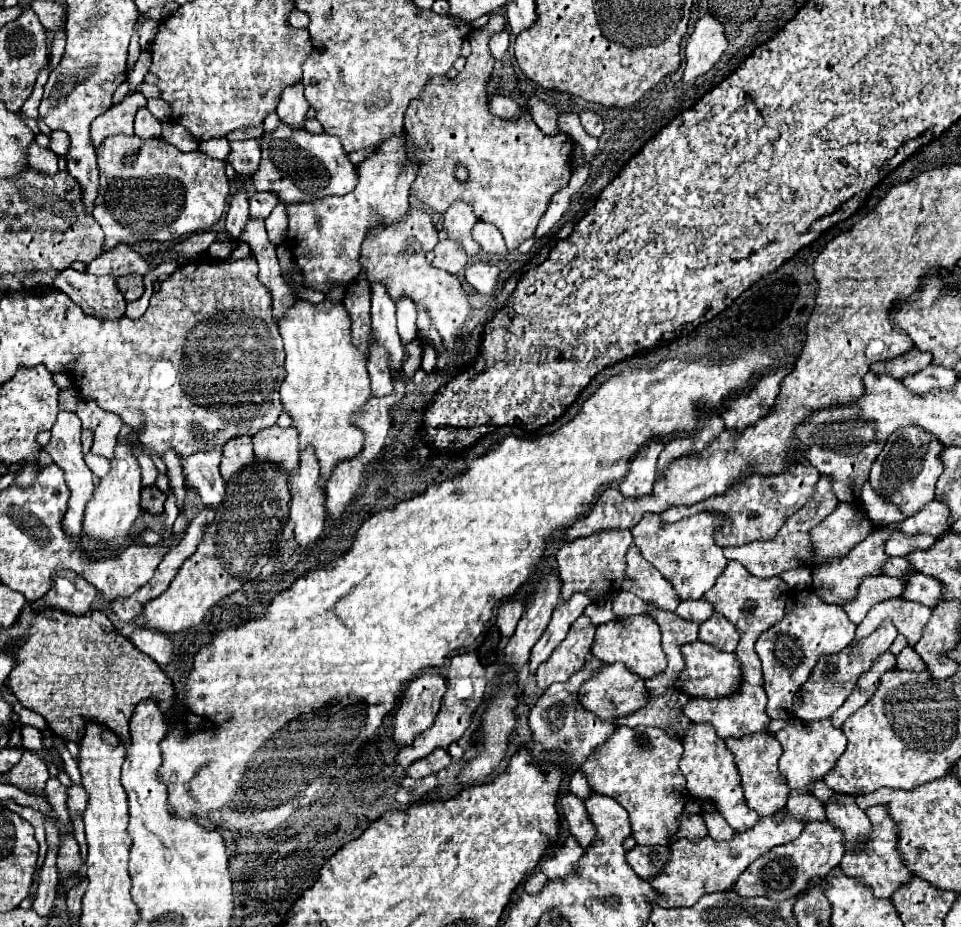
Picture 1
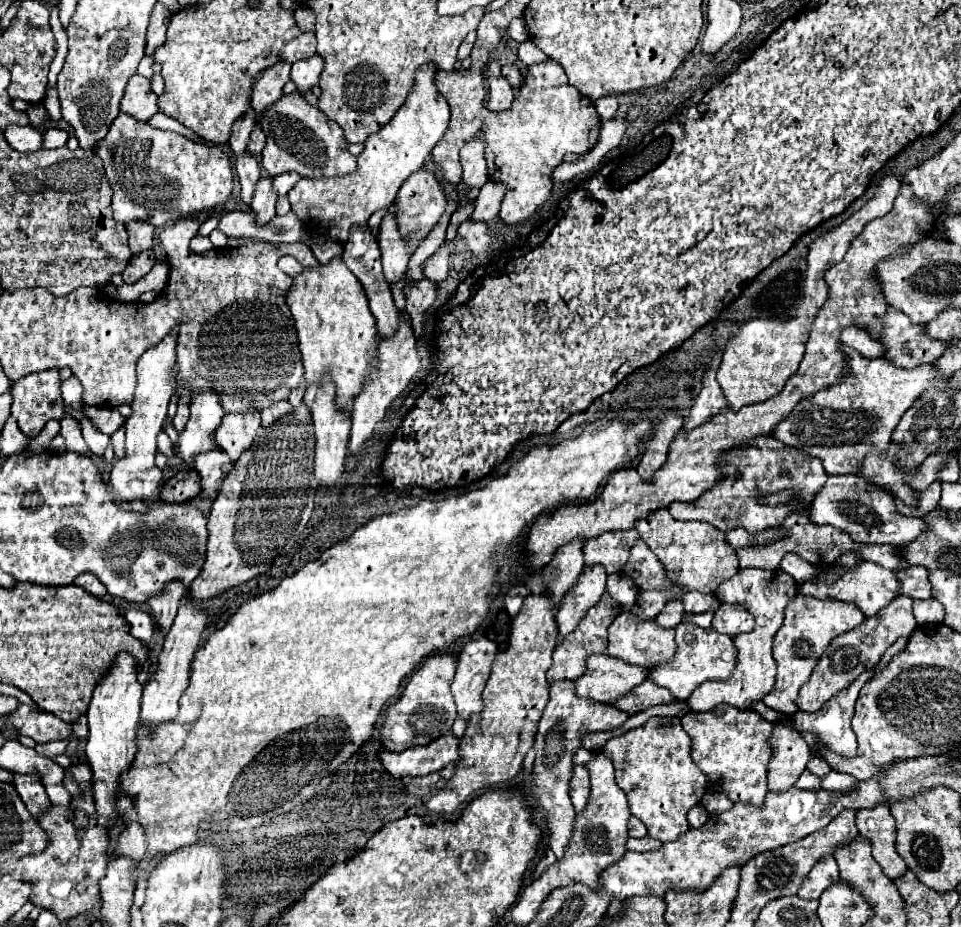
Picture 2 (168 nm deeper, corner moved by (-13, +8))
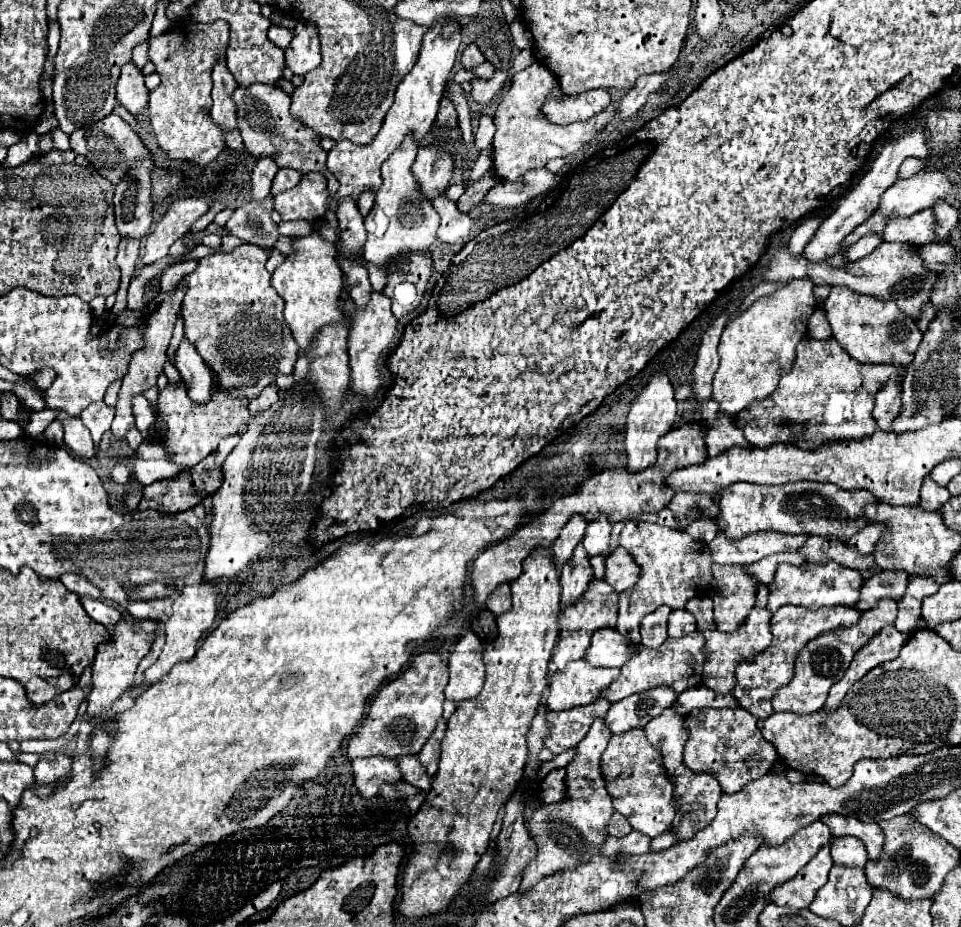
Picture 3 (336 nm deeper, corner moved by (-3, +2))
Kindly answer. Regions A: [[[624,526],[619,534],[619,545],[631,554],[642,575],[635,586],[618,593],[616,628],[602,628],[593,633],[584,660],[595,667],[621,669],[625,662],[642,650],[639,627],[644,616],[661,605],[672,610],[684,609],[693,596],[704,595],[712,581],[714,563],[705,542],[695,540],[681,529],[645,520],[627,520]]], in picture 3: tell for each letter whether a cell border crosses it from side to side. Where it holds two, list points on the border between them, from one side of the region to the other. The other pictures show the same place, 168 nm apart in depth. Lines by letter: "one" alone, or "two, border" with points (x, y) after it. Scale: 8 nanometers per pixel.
A: two, border (615, 629), (631, 640), (640, 643)

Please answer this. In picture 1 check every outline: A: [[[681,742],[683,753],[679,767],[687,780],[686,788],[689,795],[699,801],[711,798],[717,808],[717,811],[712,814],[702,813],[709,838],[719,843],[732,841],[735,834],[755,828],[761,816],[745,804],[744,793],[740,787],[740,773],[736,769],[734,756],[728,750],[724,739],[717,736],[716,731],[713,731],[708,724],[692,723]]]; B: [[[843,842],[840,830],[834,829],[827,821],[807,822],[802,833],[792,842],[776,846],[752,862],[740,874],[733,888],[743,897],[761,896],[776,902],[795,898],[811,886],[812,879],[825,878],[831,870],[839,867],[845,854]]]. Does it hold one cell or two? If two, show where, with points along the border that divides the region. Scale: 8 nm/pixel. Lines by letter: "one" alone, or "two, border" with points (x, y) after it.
A: two, border (717, 810), (723, 819), (737, 832)
B: one

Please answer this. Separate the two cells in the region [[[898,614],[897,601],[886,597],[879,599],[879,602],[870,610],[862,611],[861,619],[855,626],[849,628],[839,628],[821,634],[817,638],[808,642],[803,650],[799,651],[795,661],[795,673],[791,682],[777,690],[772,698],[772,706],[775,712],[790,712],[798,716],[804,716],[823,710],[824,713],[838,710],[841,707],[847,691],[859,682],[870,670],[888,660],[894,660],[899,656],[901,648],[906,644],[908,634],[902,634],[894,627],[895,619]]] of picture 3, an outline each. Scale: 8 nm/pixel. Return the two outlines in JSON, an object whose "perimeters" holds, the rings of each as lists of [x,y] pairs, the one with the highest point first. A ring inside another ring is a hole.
{"perimeters":[[[[889,597],[881,598],[870,610],[862,611],[861,619],[855,626],[839,628],[821,634],[808,642],[803,650],[799,651],[799,656],[796,658],[793,679],[787,683],[787,686],[783,686],[773,695],[772,706],[774,711],[804,716],[823,709],[829,695],[829,689],[846,674],[855,653],[868,642],[871,642],[879,630],[894,625],[897,614],[897,601]]],[[[894,625],[879,630],[877,635],[871,639],[871,642],[868,642],[855,653],[843,678],[829,689],[827,701],[822,709],[824,713],[838,710],[847,691],[870,670],[873,670],[879,664],[897,658],[908,637],[908,634],[902,634]]]]}

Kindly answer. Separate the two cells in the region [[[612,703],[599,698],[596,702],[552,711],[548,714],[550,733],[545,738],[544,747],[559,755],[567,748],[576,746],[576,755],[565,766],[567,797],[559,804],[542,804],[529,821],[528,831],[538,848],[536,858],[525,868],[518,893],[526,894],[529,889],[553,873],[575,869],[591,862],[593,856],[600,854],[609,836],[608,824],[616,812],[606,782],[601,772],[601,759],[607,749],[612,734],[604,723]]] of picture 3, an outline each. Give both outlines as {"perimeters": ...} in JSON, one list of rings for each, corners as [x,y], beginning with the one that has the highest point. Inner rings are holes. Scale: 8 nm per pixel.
{"perimeters":[[[[599,698],[596,702],[570,708],[570,710],[552,711],[548,714],[548,725],[551,726],[550,733],[545,738],[544,747],[551,750],[554,755],[559,755],[567,748],[579,744],[592,722],[596,719],[604,719],[611,708],[612,703],[606,699]]],[[[604,719],[592,722],[585,738],[576,744],[576,755],[565,766],[567,797],[559,804],[542,804],[529,821],[528,831],[538,848],[536,858],[525,868],[518,893],[529,889],[553,873],[575,869],[600,854],[609,836],[608,824],[616,812],[601,772],[601,759],[612,734]]]]}

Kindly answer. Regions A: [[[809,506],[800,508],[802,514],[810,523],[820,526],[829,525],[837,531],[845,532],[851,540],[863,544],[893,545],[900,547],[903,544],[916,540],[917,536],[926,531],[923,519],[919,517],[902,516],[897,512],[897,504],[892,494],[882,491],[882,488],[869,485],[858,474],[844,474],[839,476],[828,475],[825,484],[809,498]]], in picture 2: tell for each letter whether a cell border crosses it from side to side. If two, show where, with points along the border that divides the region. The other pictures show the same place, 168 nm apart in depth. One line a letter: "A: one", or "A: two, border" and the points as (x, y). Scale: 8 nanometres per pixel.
A: one

